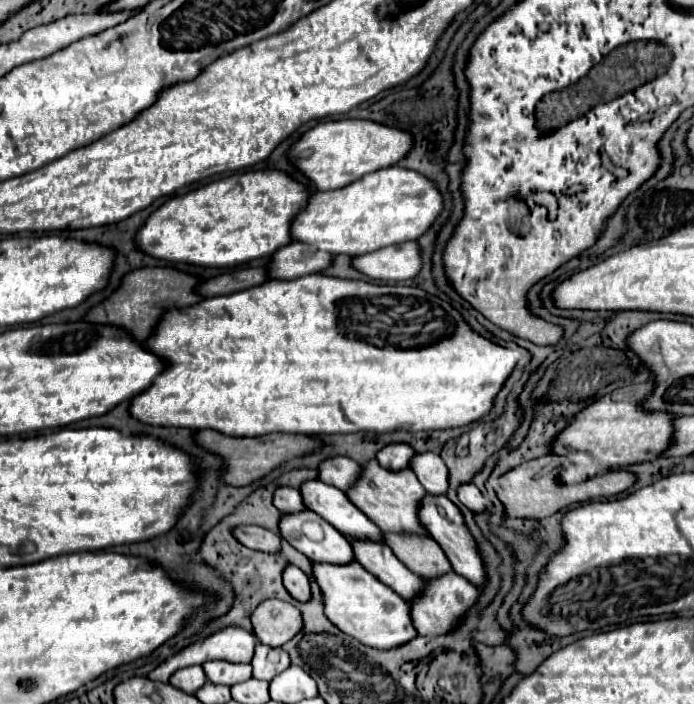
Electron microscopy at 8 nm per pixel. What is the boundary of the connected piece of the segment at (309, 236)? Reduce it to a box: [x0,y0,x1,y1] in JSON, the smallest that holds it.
[294,167,444,255]

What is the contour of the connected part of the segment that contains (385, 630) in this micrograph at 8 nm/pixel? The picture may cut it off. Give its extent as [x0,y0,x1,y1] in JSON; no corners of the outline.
[314,563,418,649]

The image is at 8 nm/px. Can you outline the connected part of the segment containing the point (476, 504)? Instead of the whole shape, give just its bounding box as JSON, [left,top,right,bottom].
[458,485,486,513]

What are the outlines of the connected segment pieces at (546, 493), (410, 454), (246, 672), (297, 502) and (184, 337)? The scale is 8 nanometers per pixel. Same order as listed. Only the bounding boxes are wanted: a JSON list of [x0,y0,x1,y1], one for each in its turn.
[[496,455,636,519],[376,443,416,471],[202,661,252,685],[274,487,306,513],[130,273,518,437]]

